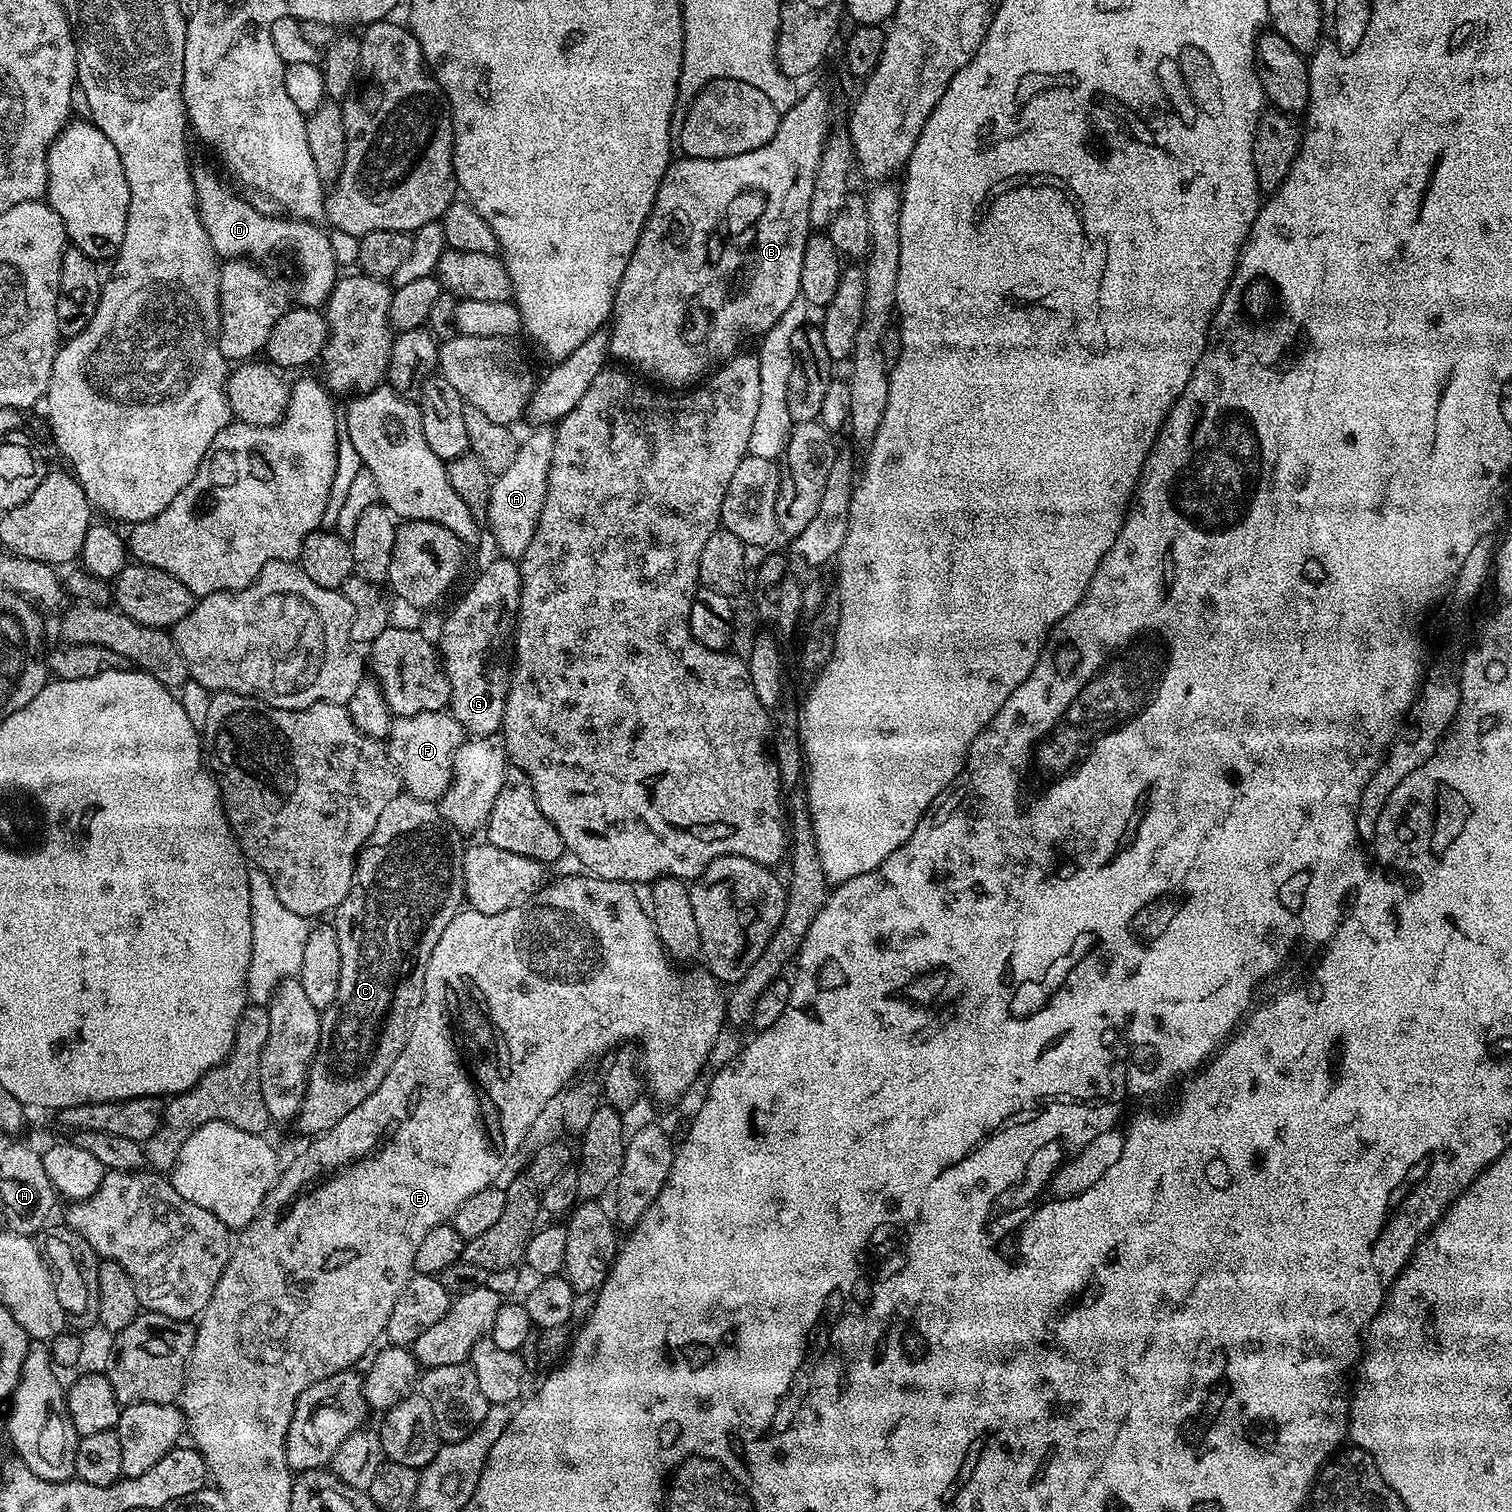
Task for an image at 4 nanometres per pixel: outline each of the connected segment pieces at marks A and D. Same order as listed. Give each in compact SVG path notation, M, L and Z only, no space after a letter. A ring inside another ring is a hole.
M536 426L525 440L523 437L519 441L514 462L510 462L510 466L506 466L506 470L492 481L486 524L492 527L492 540L501 557L519 561L526 546L530 546L530 538L534 538L534 530L546 502L546 486L555 437L556 433L551 427Z
M193 167L191 173L196 191L196 208L200 211L202 226L206 226L206 234L210 234L210 242L217 257L260 258L256 256L268 256L271 252L292 248L293 254L296 255L296 264L304 275L304 281L300 284L299 303L305 308L314 309L327 305L328 296L338 279L338 265L334 250L330 250L328 232L320 229L319 223L268 216L250 206L247 200L237 195L223 179L220 181L210 169Z

